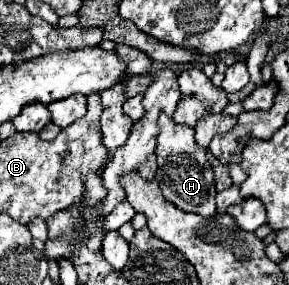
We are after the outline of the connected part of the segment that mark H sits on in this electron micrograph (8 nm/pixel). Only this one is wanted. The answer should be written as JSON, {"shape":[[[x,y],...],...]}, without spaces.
{"shape":[[[160,112],[158,118],[160,134],[156,138],[156,158],[158,158],[158,170],[156,180],[160,184],[160,190],[166,200],[170,200],[174,206],[178,206],[184,212],[194,212],[200,216],[212,216],[216,214],[214,208],[214,174],[210,168],[210,162],[206,158],[206,150],[196,144],[194,130],[182,124],[176,124],[170,116]]]}

